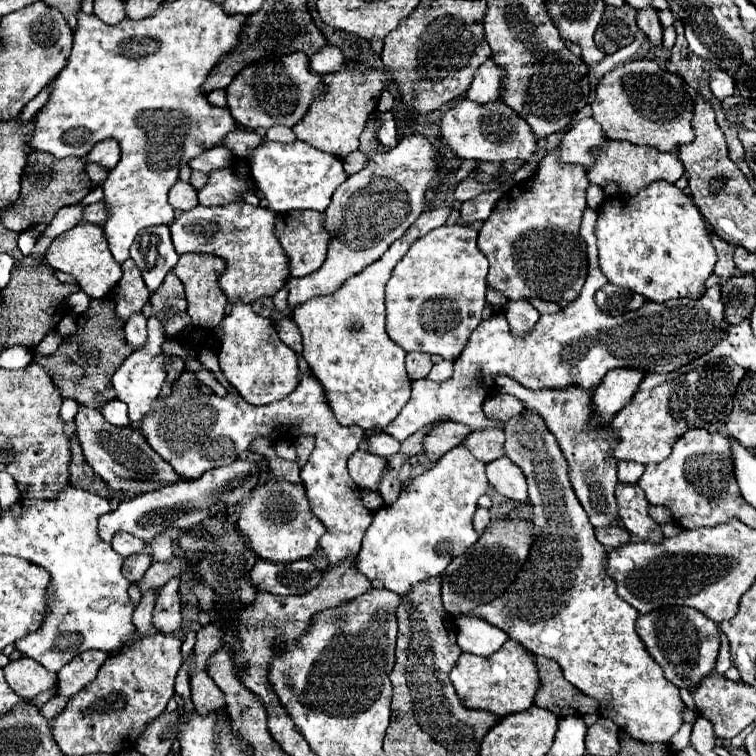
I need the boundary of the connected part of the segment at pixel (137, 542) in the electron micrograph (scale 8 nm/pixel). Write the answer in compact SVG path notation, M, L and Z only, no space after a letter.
M126 532L114 534L110 546L112 546L118 554L122 554L124 558L130 556L130 554L140 554L140 552L146 552L146 550L148 550L146 542L142 542L140 538L136 538L136 536L132 536L132 534L126 534Z

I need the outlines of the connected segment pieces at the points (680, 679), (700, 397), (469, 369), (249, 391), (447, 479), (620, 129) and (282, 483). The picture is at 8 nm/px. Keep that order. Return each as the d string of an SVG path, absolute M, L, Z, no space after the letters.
M666 606L652 610L650 614L640 614L636 620L636 632L646 644L650 656L662 666L664 676L678 688L694 690L716 666L716 654L720 648L718 626L694 608Z
M724 358L716 364L704 364L688 374L680 382L664 382L652 390L638 390L630 404L626 404L610 422L618 444L614 446L614 458L634 460L640 464L662 462L670 456L672 444L686 430L704 428L708 432L724 432L724 422L730 414L732 396L746 370L732 360Z
M592 242L588 246L588 278L582 292L566 308L552 316L540 316L530 332L522 338L510 334L506 316L502 310L494 312L492 318L482 320L472 332L470 342L454 360L454 374L446 382L432 382L428 378L412 382L412 398L402 408L402 412L386 426L386 434L396 440L406 440L416 430L452 420L474 430L504 428L501 421L490 420L482 412L486 396L494 390L494 378L506 374L520 382L524 388L564 388L568 384L578 384L582 388L594 388L600 384L604 374L612 368L636 368L642 372L668 374L700 354L708 352L724 334L724 306L720 298L720 286L708 288L708 292L698 298L680 298L664 304L646 302L642 312L634 312L634 318L612 318L606 316L594 302L596 290L608 280L598 270L598 258Z
M242 300L234 302L230 314L220 322L220 328L224 334L218 352L220 370L246 402L262 406L274 400L282 400L298 386L300 370L296 352L278 338L274 322L258 316L252 310L252 304L246 304Z
M462 444L452 448L430 470L416 476L394 504L374 512L374 520L362 540L356 568L400 596L412 584L442 574L458 554L478 540L472 528L472 516L478 498L488 494L488 488L486 464L474 458Z
M634 60L626 66L618 66L612 72L608 72L598 88L596 88L596 100L592 102L594 120L604 128L610 140L626 140L636 146L650 146L660 152L676 152L680 146L694 142L694 98L688 92L684 80L678 74L668 72L666 68L658 66L654 60Z
M272 478L270 482L252 490L250 502L240 510L236 528L240 534L244 534L250 550L258 558L282 564L308 558L316 550L320 536L326 532L324 524L312 514L308 506L304 484L294 484L284 478Z

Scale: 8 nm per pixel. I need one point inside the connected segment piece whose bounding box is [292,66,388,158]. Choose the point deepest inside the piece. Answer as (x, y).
(335, 121)

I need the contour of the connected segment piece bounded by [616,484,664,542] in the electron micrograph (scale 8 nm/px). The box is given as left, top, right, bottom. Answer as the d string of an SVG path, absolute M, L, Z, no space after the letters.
M618 484L616 504L618 514L630 534L634 534L638 540L650 540L650 542L664 540L660 526L648 516L650 504L646 502L646 496L642 494L642 488L638 484Z

